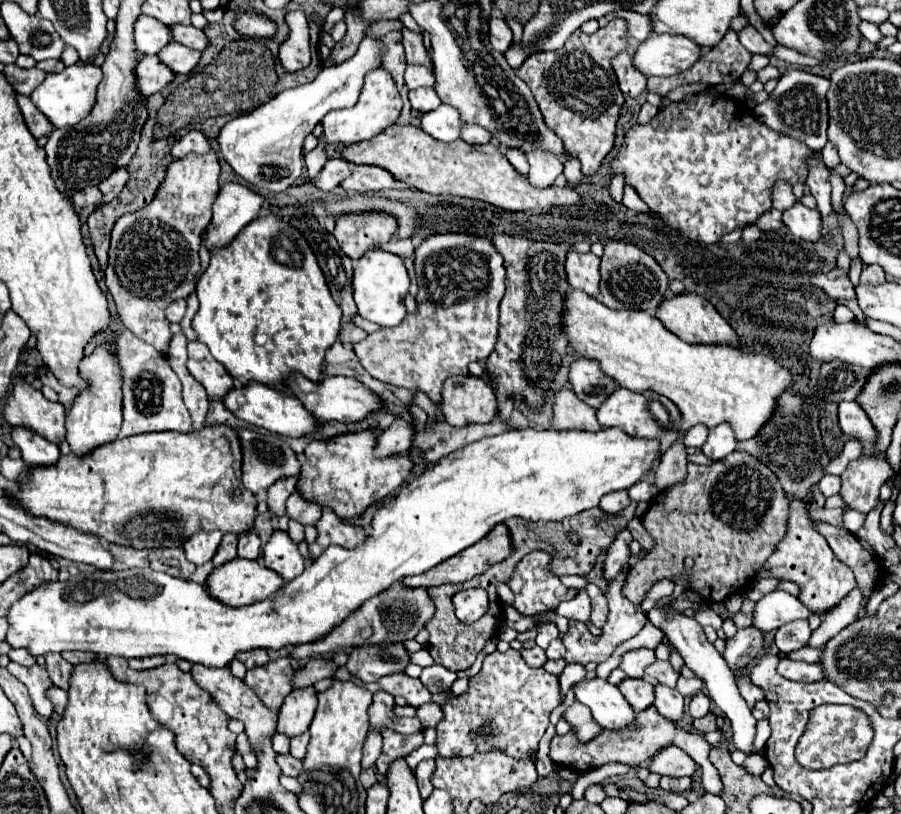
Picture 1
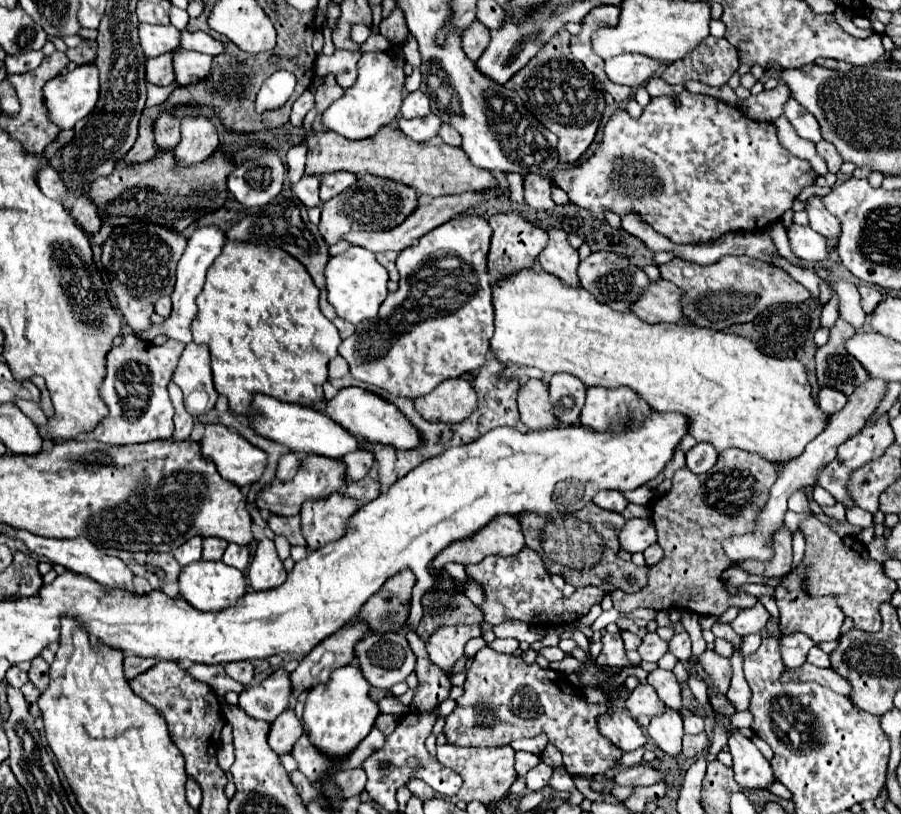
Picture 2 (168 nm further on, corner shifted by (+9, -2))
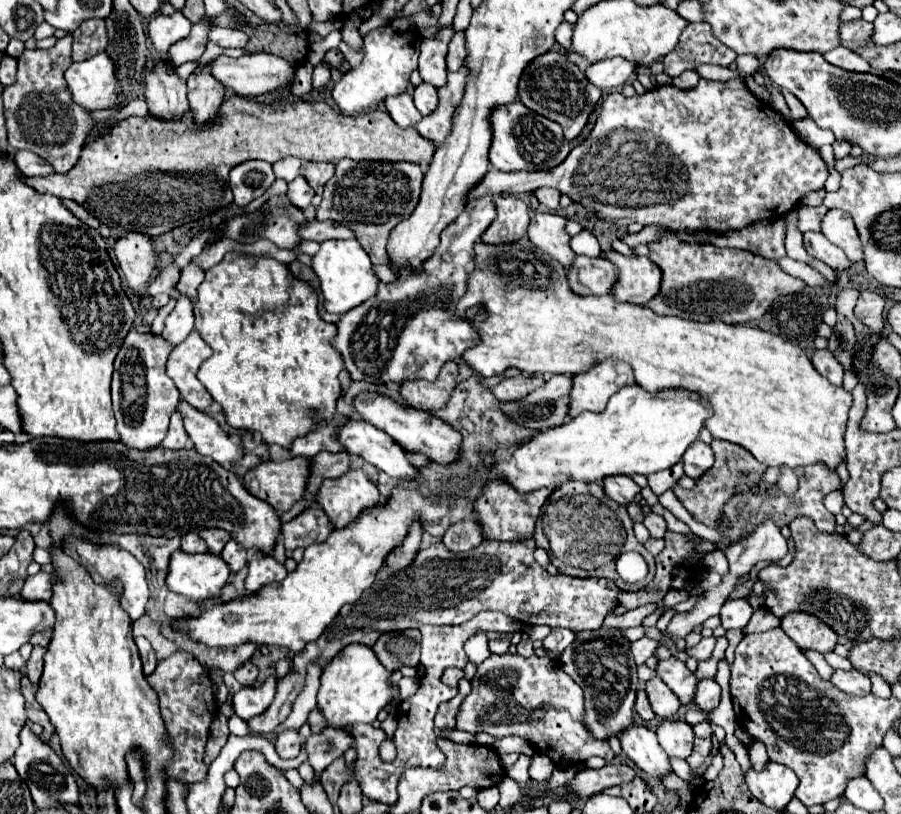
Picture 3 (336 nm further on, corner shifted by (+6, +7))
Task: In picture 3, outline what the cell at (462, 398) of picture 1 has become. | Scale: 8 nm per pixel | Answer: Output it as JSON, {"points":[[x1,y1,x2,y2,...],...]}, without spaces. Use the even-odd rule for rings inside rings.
{"points":[[446,362,444,368,440,370,440,376,434,382,428,382,428,380,404,382,400,386,400,394,416,410,434,412,448,404,456,388,456,378,458,378,458,364]]}

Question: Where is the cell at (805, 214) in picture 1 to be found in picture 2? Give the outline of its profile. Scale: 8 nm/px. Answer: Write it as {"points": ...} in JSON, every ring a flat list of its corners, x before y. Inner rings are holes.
{"points":[[791,225,789,227,789,243,791,251,803,259,803,261,825,261,829,257,827,249,827,239,817,235,811,227,801,227,801,225]]}

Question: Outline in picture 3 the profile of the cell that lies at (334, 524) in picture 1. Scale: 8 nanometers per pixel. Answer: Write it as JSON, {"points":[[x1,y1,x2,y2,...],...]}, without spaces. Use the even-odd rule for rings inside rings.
{"points":[[350,470,350,474,344,474,340,478,324,480,314,500,326,512,332,526,340,530,362,510,376,506,380,494,362,470]]}

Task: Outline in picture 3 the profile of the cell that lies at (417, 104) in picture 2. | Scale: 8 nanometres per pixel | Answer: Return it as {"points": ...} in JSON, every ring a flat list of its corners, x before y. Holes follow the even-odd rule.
{"points":[[422,82,420,86,416,86,414,88,414,104,416,104,416,108,424,116,428,116,436,108,436,104,438,104,436,88,432,84,426,84,426,82]]}

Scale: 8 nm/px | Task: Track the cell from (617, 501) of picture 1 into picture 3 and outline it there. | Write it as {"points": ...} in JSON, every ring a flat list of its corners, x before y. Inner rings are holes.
{"points":[[624,476,604,478,602,488,608,498,612,498,614,502,624,504,624,506,630,504,640,494,640,486,632,478,624,478]]}

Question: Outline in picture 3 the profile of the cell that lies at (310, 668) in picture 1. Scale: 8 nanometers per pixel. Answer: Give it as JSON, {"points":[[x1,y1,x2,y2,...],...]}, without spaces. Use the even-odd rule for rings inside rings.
{"points":[[268,676,260,686,246,686,234,694,234,710,242,720,250,720,256,714,262,714,274,700,278,686,278,676]]}

